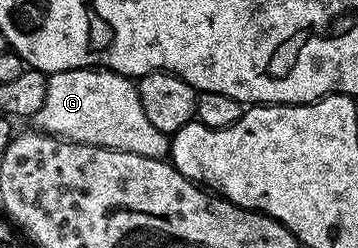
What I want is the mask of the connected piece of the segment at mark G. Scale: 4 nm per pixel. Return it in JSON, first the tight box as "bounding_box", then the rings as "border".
{"bounding_box":[33,67,169,159],"border":[[[82,67],[72,71],[52,71],[47,75],[47,92],[45,105],[33,116],[33,123],[38,130],[57,135],[60,139],[71,139],[74,143],[88,143],[98,147],[108,147],[118,151],[137,153],[141,157],[162,159],[169,151],[168,132],[157,129],[145,117],[145,109],[141,109],[139,88],[128,76],[119,75],[116,71],[104,71],[93,67]]]}

